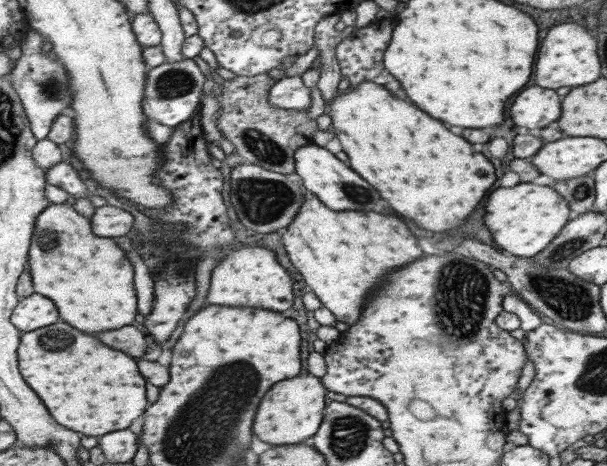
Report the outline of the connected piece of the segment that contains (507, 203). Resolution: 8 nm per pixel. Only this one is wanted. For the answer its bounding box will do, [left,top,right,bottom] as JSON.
[484,182,570,258]

